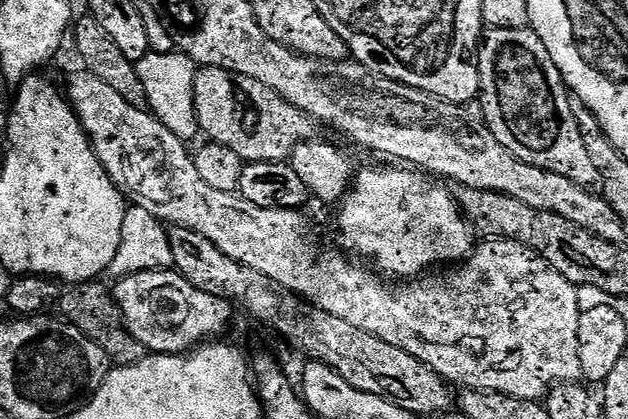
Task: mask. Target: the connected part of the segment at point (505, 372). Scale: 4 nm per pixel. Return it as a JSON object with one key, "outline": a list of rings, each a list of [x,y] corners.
{"outline":[[[88,71],[80,72],[69,81],[67,100],[77,112],[99,163],[132,204],[143,207],[143,211],[151,211],[151,215],[158,217],[166,226],[178,225],[203,235],[203,239],[211,239],[211,243],[215,243],[223,255],[235,259],[235,263],[267,275],[267,279],[296,293],[314,309],[335,315],[335,319],[344,319],[359,327],[359,331],[367,331],[367,335],[375,335],[383,339],[383,343],[391,343],[391,347],[399,347],[399,351],[415,355],[415,359],[427,363],[427,367],[454,386],[502,393],[524,401],[541,401],[553,386],[582,380],[578,286],[563,279],[559,271],[549,268],[534,249],[528,249],[518,241],[485,239],[464,261],[446,268],[442,277],[425,275],[408,283],[393,284],[386,283],[380,276],[372,277],[367,270],[352,265],[344,252],[321,253],[317,257],[304,212],[255,207],[255,203],[247,203],[247,199],[237,193],[215,191],[215,187],[199,179],[199,171],[193,162],[194,154],[185,150],[186,142],[174,135],[148,108],[140,109],[127,103],[127,99],[123,99],[123,95],[119,95],[119,91],[114,91],[108,83],[103,83],[103,79]]]}

